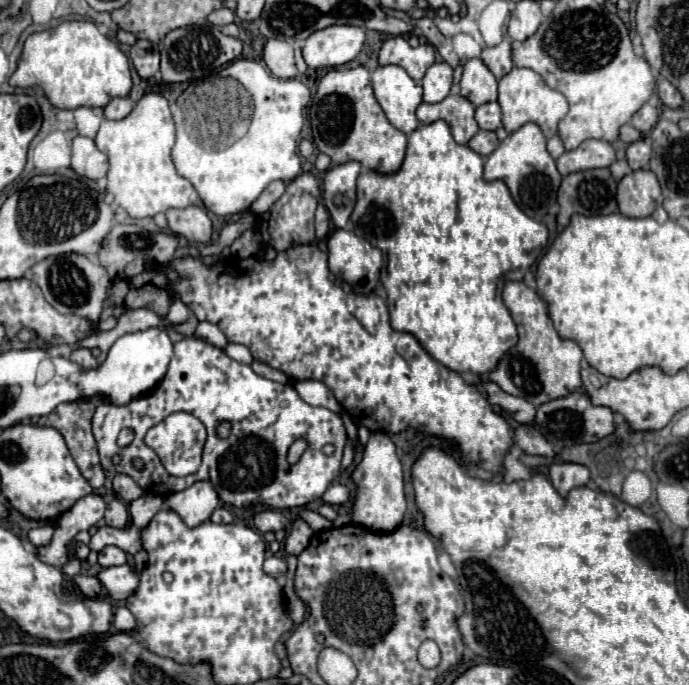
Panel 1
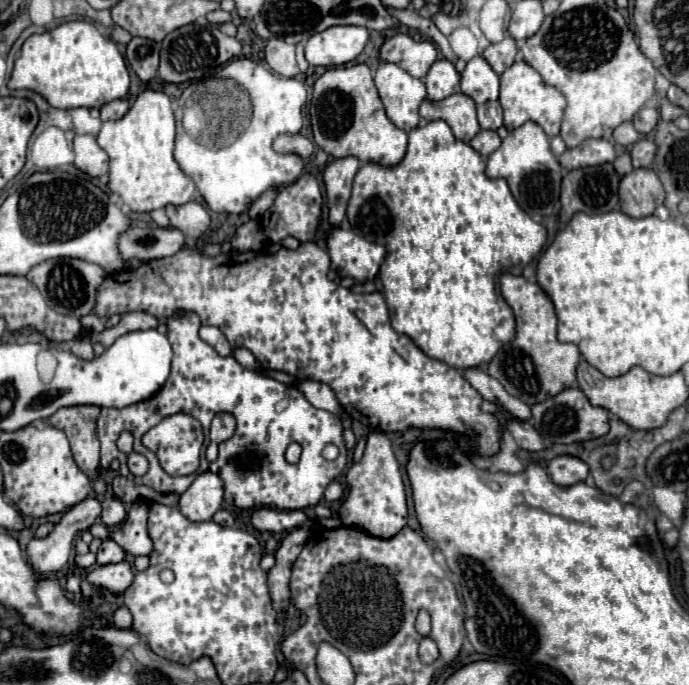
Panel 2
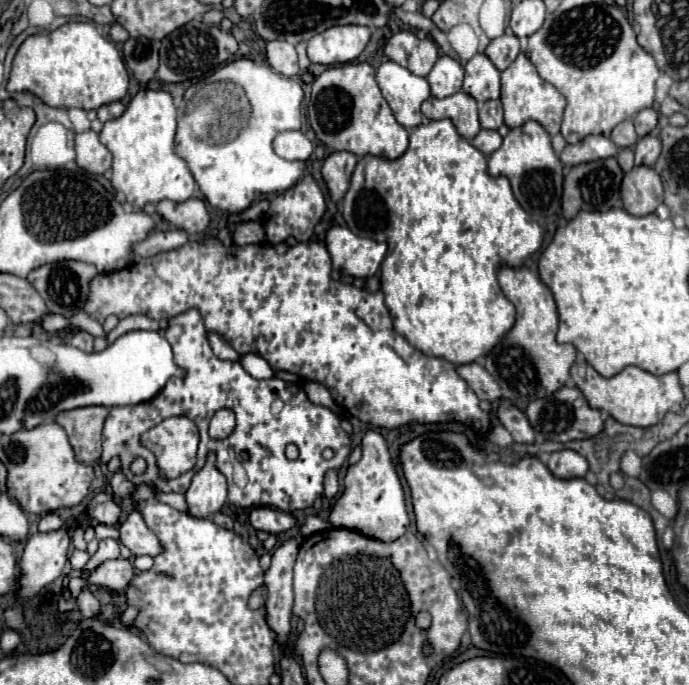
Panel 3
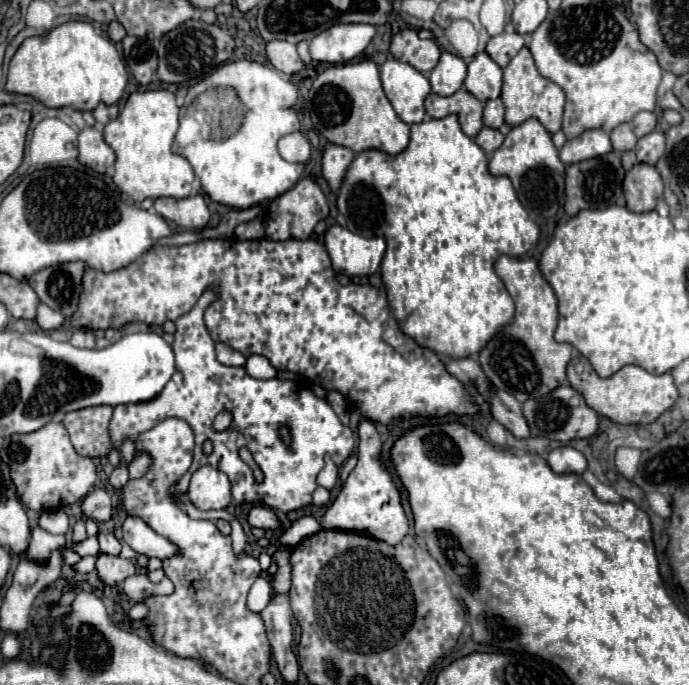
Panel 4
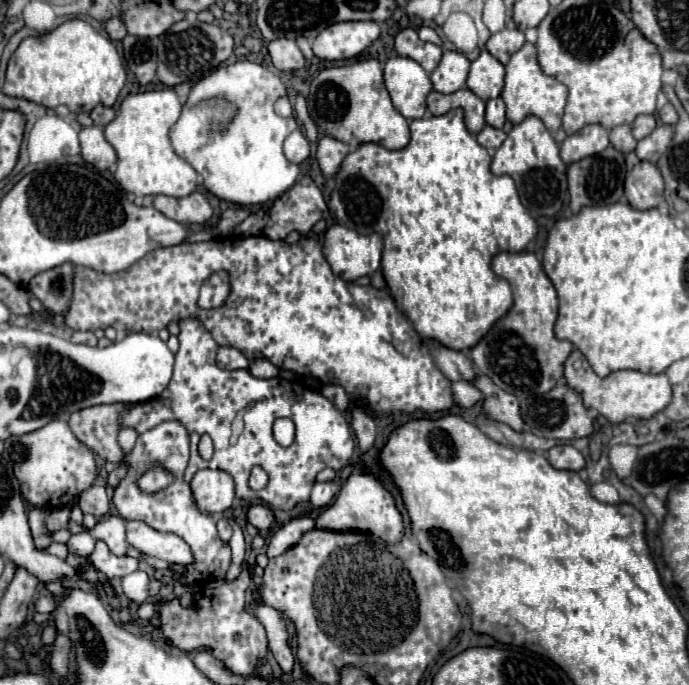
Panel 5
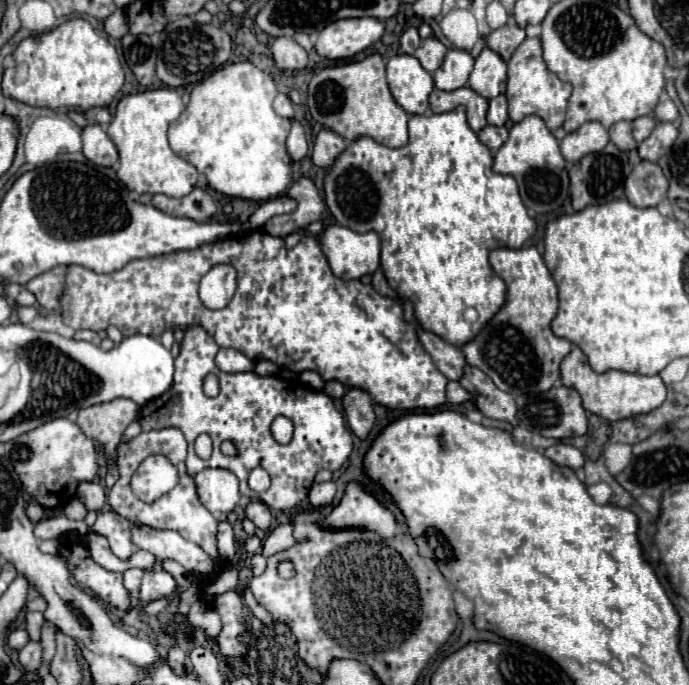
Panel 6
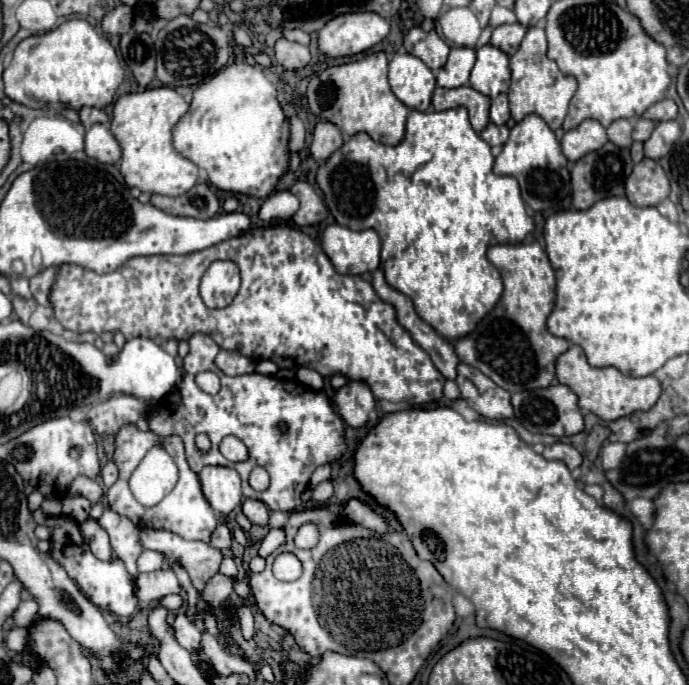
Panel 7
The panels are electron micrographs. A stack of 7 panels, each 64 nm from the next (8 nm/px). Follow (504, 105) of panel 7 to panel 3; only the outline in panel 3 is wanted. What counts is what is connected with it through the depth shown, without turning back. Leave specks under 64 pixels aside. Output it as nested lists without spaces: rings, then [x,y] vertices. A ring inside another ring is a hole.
[[[486,100],[478,106],[480,110],[480,126],[482,128],[490,128],[490,130],[498,130],[504,122],[502,122],[502,104],[500,100]]]

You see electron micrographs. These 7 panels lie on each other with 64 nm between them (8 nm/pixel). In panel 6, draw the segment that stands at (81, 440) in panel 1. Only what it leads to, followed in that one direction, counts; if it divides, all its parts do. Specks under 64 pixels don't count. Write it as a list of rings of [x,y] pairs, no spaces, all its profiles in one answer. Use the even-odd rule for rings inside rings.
[[[112,400],[106,404],[96,404],[82,408],[78,412],[76,424],[84,432],[86,438],[94,440],[106,458],[116,458],[120,434],[128,424],[136,420],[138,404],[132,400]]]

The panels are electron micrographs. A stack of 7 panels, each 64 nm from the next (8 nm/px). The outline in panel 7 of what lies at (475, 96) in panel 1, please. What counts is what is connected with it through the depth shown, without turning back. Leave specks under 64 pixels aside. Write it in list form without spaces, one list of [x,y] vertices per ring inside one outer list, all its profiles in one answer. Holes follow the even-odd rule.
[[[490,44],[482,46],[476,52],[476,64],[470,74],[470,86],[488,98],[496,98],[502,92],[508,92],[510,86],[510,68],[508,56]]]

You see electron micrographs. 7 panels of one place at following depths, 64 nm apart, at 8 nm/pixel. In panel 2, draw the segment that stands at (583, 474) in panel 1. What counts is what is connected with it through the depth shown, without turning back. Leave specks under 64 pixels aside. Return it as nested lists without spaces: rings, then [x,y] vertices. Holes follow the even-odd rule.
[[[558,456],[548,464],[548,472],[554,484],[568,488],[578,482],[584,482],[588,476],[588,466],[574,456]]]

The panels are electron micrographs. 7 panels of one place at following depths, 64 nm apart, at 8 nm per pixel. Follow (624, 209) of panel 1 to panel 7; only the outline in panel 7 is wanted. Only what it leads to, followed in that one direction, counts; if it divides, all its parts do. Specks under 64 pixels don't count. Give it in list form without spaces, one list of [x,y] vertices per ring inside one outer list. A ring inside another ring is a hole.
[[[644,158],[626,180],[626,198],[636,206],[656,206],[670,194],[668,178],[658,162]]]

